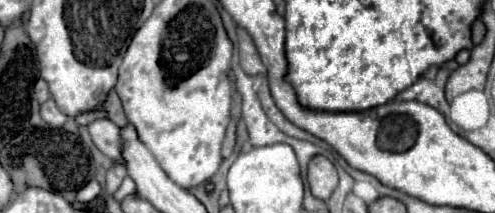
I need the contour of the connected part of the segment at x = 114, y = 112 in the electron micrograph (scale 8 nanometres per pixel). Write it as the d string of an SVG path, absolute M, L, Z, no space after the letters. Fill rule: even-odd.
M111 90L111 92L109 92L107 100L101 104L101 108L99 108L99 110L105 110L105 112L107 112L107 118L109 118L109 120L113 120L117 126L125 124L123 106L121 106L121 100L119 100L119 96L117 96L117 92L115 92L115 90Z

